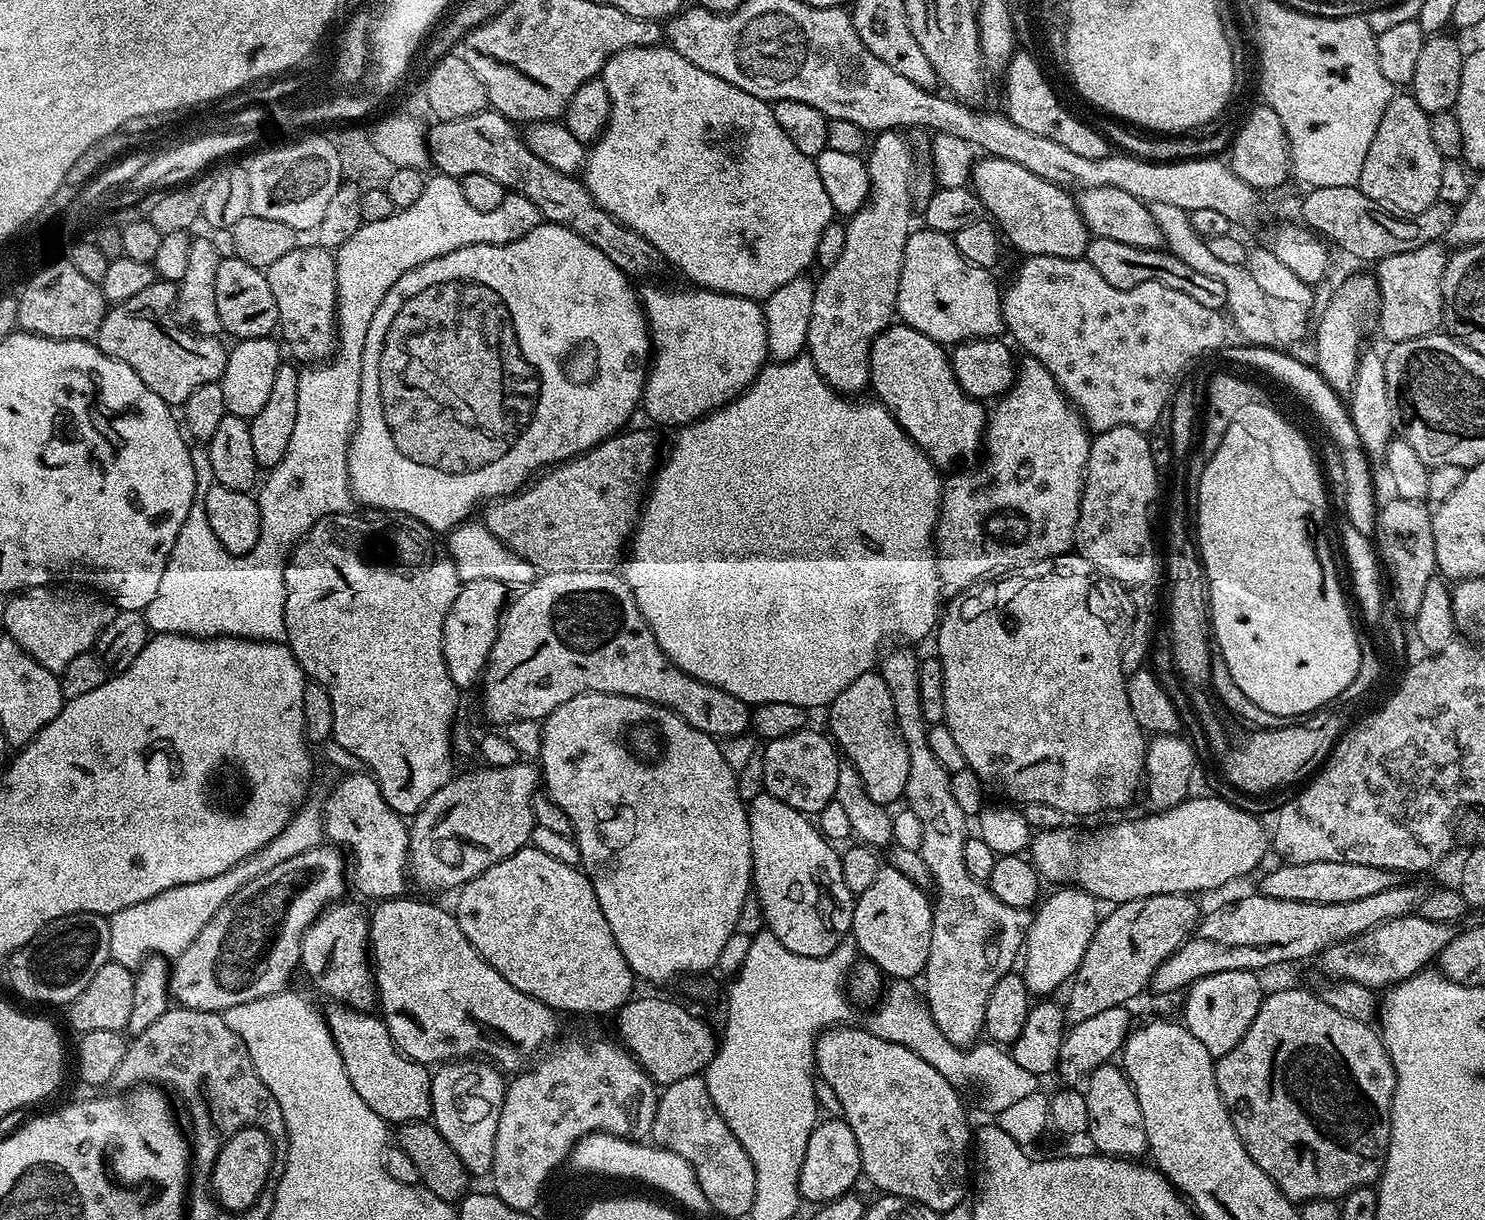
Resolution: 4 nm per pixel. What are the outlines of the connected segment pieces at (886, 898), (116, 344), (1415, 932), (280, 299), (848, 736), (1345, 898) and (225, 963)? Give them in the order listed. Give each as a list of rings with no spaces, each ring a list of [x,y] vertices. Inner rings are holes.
[[[882,866],[878,878],[855,897],[852,906],[851,939],[859,955],[872,960],[885,977],[911,981],[924,971],[930,954],[933,901],[925,889],[910,882],[891,866]],[[928,895],[928,896],[927,896]]]
[[[157,278],[134,298],[111,305],[94,337],[102,354],[126,362],[170,406],[182,406],[198,386],[217,383],[228,361],[228,348],[220,345],[217,337],[198,336],[178,323],[174,315],[176,289],[173,281]]]
[[[1419,914],[1403,916],[1379,924],[1344,943],[1335,944],[1321,953],[1320,962],[1326,976],[1331,979],[1352,981],[1373,990],[1384,990],[1423,971],[1431,958],[1433,961],[1459,931],[1455,923],[1438,923]]]
[[[297,246],[283,258],[278,258],[274,266],[266,269],[270,282],[270,290],[274,294],[274,302],[278,302],[279,335],[284,335],[282,344],[292,351],[291,359],[304,366],[315,366],[331,357],[337,351],[336,339],[336,258],[329,249],[319,246],[304,248]]]
[[[873,670],[854,678],[830,706],[832,712],[832,732],[830,736],[838,745],[843,759],[858,770],[866,792],[874,802],[885,806],[903,797],[906,778],[910,774],[910,758],[906,742],[894,714],[894,698],[890,698],[890,686],[881,678],[879,671]]]
[[[1302,862],[1301,864],[1279,865],[1260,880],[1259,895],[1280,898],[1286,902],[1355,902],[1358,898],[1367,898],[1369,894],[1379,894],[1401,883],[1401,873],[1385,868],[1358,866],[1350,862]]]
[[[319,846],[314,849],[308,849],[305,853],[297,854],[294,858],[279,862],[278,866],[274,866],[272,870],[267,870],[266,873],[258,875],[253,881],[246,883],[240,890],[234,893],[233,896],[217,910],[214,918],[210,918],[210,922],[206,922],[206,926],[202,926],[198,938],[194,938],[194,942],[190,942],[190,946],[186,946],[186,950],[182,955],[175,957],[174,963],[170,968],[170,977],[168,980],[168,991],[171,999],[181,1008],[197,1008],[203,1012],[219,1012],[222,1014],[230,1006],[242,1006],[242,1002],[254,1002],[258,998],[270,998],[270,994],[278,994],[279,992],[285,991],[285,989],[291,985],[288,983],[291,982],[292,975],[298,972],[300,968],[302,938],[306,934],[306,930],[314,921],[319,920],[321,912],[323,912],[329,904],[335,904],[343,897],[340,895],[344,892],[344,884],[346,888],[346,856],[345,853],[336,846]]]

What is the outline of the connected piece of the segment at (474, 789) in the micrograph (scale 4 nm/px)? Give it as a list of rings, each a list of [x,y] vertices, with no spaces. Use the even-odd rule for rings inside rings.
[[[518,762],[505,768],[480,766],[477,772],[464,772],[453,775],[434,798],[430,798],[411,817],[408,829],[408,871],[413,885],[417,884],[424,892],[448,892],[459,890],[469,884],[478,874],[490,870],[498,862],[510,858],[532,839],[536,823],[534,801],[536,787],[542,784],[542,773],[535,763]]]

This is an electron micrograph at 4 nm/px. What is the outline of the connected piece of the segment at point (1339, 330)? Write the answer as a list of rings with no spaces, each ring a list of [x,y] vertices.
[[[1375,275],[1352,276],[1340,284],[1340,289],[1332,296],[1332,301],[1324,308],[1324,314],[1316,328],[1316,360],[1314,367],[1320,371],[1322,378],[1330,382],[1330,386],[1341,394],[1348,394],[1352,389],[1355,371],[1358,370],[1359,358],[1365,347],[1364,339],[1368,336],[1368,330],[1375,325],[1380,311],[1380,287],[1376,284]]]

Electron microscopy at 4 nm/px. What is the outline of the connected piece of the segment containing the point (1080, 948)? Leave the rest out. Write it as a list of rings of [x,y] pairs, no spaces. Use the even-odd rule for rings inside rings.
[[[1060,886],[1052,891],[1056,892],[1050,893],[1049,896],[1047,893],[1035,909],[1036,916],[1034,912],[1031,917],[1026,937],[1026,951],[1022,956],[1024,981],[1029,993],[1036,998],[1051,997],[1051,992],[1055,988],[1063,989],[1076,975],[1078,966],[1086,954],[1086,946],[1090,946],[1090,938],[1098,923],[1096,897],[1075,886]]]

